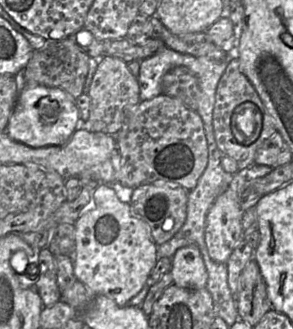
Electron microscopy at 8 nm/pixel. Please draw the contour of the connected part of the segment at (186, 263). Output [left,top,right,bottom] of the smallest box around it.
[171,245,208,290]

